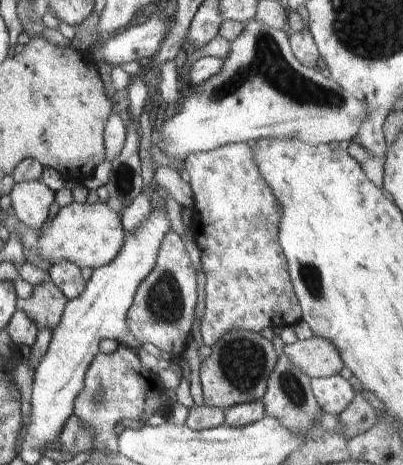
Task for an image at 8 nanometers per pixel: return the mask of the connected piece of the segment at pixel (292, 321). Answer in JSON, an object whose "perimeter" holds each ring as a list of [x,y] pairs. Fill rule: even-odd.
{"perimeter":[[[232,143],[203,153],[191,153],[184,161],[183,174],[195,195],[190,229],[201,251],[205,275],[205,313],[200,325],[204,344],[213,347],[221,337],[225,337],[225,333],[233,329],[259,333],[265,327],[284,328],[297,324],[303,311],[287,273],[287,259],[277,241],[281,207],[253,159],[251,146],[247,143]]]}

